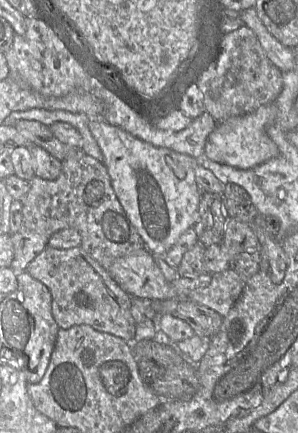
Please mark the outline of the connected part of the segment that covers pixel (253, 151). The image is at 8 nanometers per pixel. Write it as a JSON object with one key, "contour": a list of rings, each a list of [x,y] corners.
{"contour":[[[272,102],[259,107],[252,113],[218,122],[207,137],[205,155],[214,162],[244,170],[276,157],[279,154],[278,147],[267,134],[267,128],[274,122],[276,115],[277,107],[275,102]]]}

